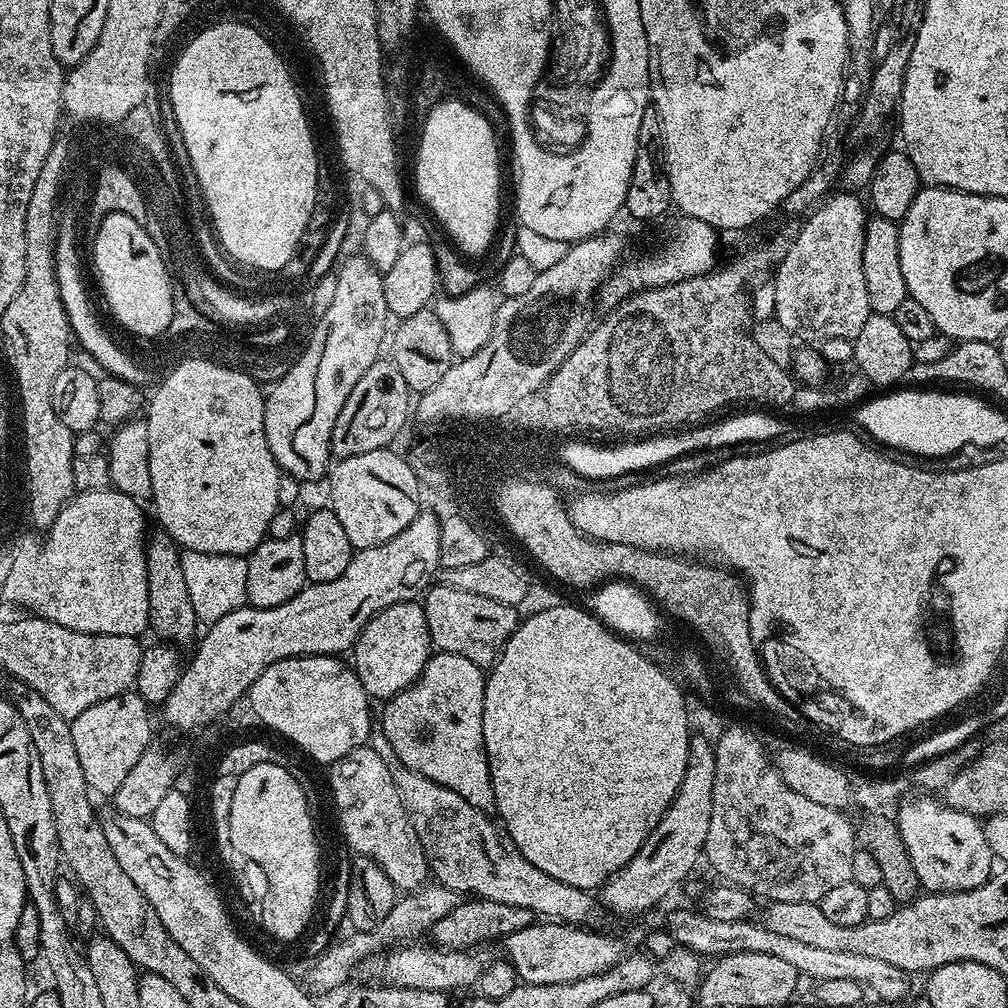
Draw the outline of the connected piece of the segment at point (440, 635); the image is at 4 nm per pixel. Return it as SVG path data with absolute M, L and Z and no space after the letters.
M439 582L423 593L422 603L433 649L470 658L470 662L485 670L495 664L518 623L516 608L502 606L502 602L490 602L490 598L478 598L478 594L454 590Z

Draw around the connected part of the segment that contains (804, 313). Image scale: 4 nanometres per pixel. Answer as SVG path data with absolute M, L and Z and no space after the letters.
M848 190L843 191L829 195L803 221L805 224L801 226L800 232L798 228L795 233L786 258L775 269L776 285L772 288L772 300L776 303L774 318L793 334L799 333L799 328L808 327L813 328L824 340L844 338L855 341L872 312L870 302L866 298L866 278L862 275L862 242L870 216L866 211L865 201L863 204L856 197L859 195Z

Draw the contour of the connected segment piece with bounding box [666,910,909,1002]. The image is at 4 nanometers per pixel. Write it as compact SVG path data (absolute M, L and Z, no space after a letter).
M702 912L672 913L666 920L666 925L673 935L675 943L696 955L718 958L730 953L762 953L772 954L776 958L785 959L803 977L814 978L813 981L858 981L871 993L872 991L882 1000L898 1002L908 994L908 976L901 968L890 965L890 962L878 958L867 957L864 954L849 954L842 951L816 949L815 946L805 945L794 938L776 934L763 923L754 920L735 920L734 922L719 922Z

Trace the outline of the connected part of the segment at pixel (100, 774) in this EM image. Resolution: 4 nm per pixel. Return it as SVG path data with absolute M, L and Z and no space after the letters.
M135 691L106 698L71 720L74 750L78 750L78 762L93 793L101 792L108 798L115 797L126 774L134 770L138 758L153 743L152 724L148 721L150 705Z

